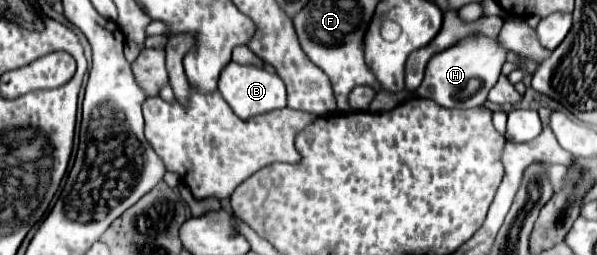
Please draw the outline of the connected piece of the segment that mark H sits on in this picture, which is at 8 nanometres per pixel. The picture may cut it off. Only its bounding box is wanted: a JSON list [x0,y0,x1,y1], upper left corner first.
[415,37,507,109]

